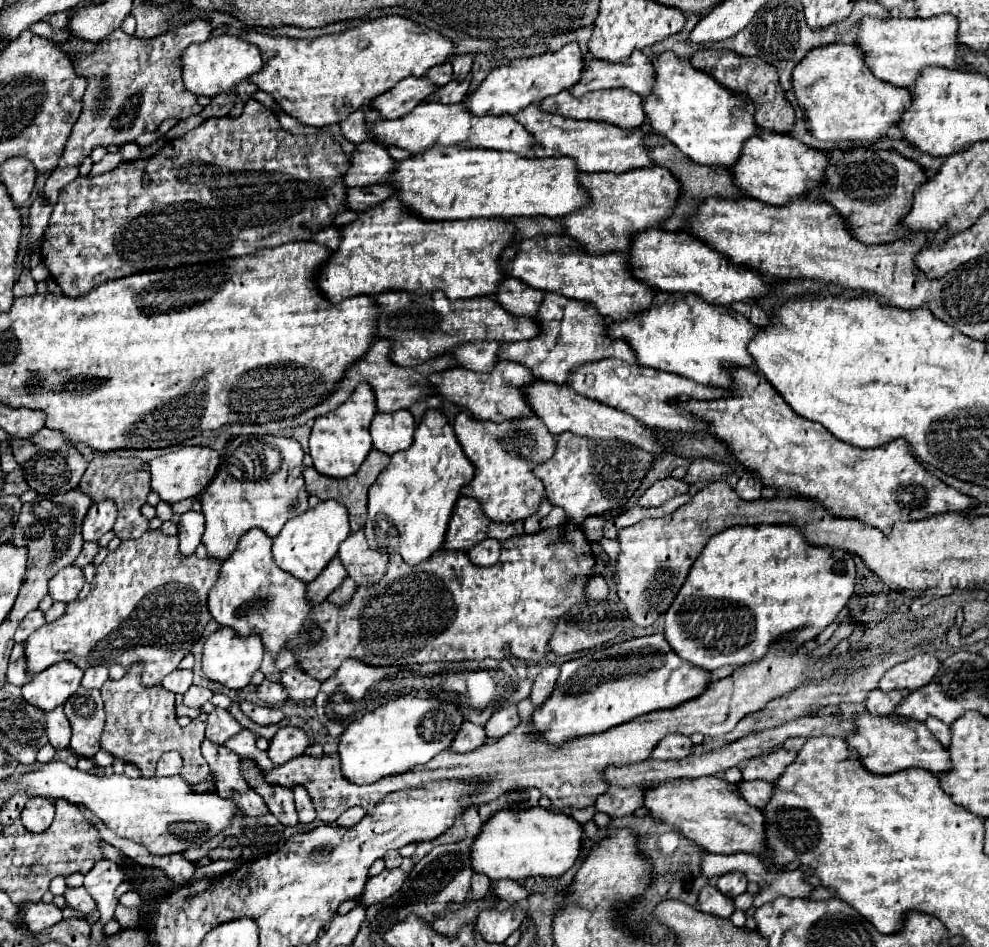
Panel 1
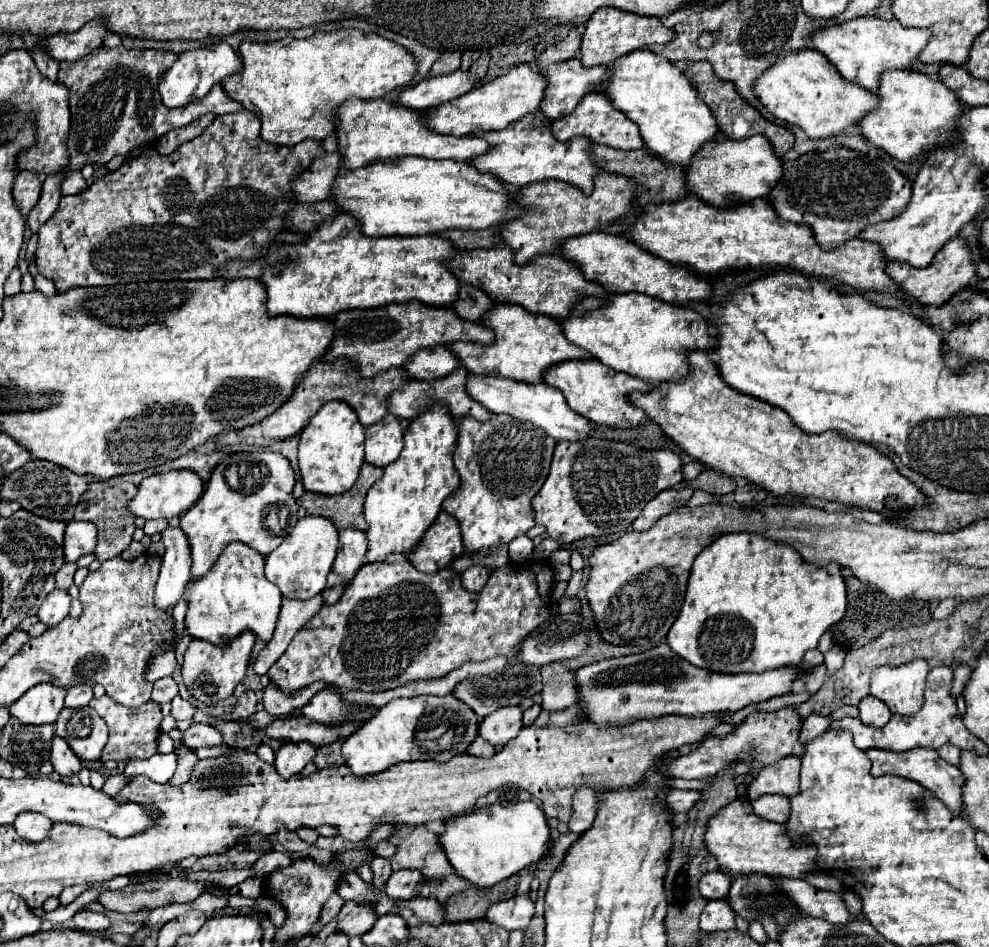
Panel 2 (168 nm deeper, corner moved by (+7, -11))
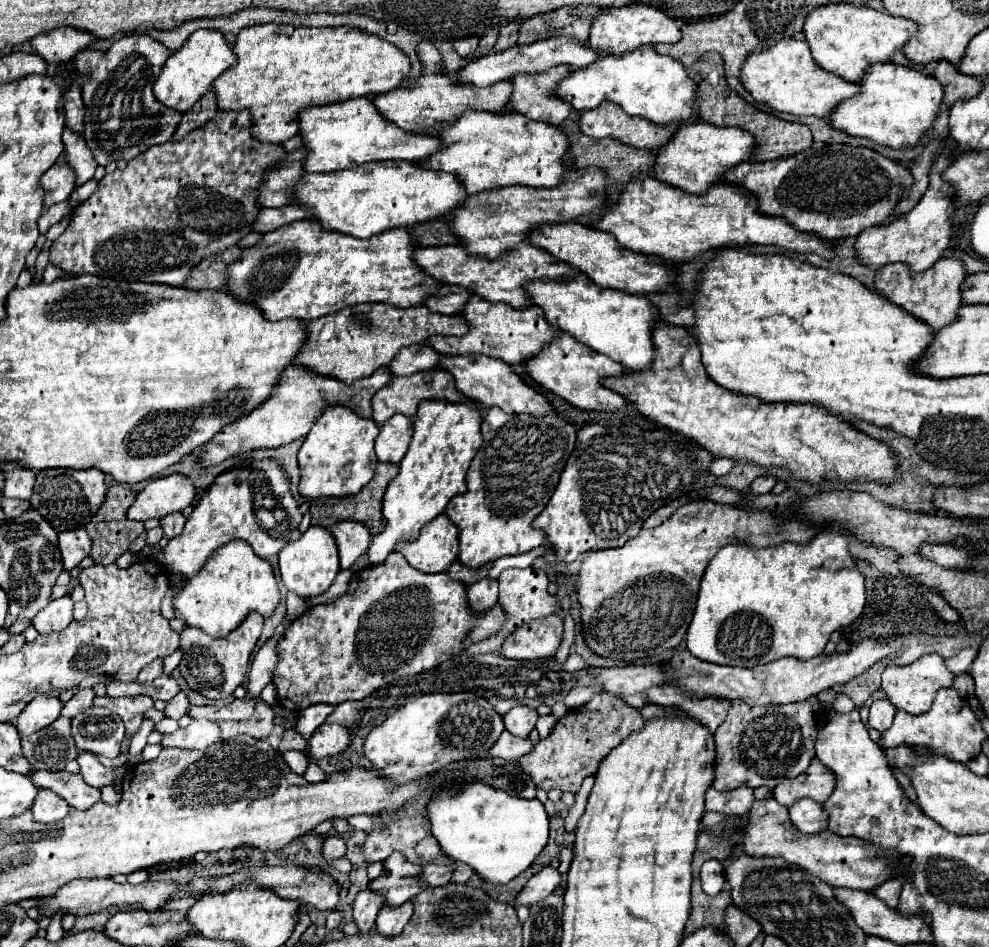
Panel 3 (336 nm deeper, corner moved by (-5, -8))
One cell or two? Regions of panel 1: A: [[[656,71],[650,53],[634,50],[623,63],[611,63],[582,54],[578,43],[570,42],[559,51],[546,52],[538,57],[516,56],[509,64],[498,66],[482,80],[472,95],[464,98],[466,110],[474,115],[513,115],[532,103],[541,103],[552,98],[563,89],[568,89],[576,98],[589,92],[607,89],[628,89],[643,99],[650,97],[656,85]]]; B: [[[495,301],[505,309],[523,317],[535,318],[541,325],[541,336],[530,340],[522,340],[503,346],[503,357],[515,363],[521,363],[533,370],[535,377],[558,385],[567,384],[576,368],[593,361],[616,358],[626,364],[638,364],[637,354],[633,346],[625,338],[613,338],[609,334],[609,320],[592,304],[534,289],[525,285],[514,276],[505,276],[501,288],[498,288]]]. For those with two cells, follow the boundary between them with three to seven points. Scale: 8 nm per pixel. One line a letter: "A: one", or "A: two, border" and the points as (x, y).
A: two, border (588, 57), (581, 76), (569, 90)
B: two, border (547, 292), (539, 306), (536, 317)

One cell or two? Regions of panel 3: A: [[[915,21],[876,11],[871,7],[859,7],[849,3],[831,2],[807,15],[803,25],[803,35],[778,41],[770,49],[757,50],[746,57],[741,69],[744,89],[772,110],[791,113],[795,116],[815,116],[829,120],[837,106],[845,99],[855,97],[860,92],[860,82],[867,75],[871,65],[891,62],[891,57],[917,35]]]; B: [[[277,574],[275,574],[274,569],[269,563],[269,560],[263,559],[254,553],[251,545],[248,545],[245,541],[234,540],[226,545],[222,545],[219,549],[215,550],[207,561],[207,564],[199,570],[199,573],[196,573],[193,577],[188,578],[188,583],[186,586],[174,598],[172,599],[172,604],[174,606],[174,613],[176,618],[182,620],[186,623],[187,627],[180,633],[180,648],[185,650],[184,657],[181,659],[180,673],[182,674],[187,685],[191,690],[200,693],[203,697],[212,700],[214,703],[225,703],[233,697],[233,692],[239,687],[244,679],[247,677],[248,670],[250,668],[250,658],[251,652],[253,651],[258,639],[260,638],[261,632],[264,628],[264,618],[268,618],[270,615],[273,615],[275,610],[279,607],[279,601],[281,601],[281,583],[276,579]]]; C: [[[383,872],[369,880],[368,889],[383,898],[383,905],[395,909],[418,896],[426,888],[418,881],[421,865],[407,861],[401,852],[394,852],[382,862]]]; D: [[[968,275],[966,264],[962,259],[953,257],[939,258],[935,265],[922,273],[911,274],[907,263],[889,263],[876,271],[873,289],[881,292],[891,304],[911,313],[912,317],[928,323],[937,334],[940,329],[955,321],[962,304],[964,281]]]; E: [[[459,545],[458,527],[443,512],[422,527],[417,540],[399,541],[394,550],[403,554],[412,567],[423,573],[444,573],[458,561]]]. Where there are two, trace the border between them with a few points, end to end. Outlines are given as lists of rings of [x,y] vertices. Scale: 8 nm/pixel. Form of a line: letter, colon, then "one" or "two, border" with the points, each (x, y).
A: two, border (803, 35), (809, 45), (812, 58), (821, 67), (850, 82), (859, 82)
B: two, border (264, 617), (259, 612), (253, 611), (227, 636), (218, 638), (195, 626), (187, 626)
C: one
D: one
E: one

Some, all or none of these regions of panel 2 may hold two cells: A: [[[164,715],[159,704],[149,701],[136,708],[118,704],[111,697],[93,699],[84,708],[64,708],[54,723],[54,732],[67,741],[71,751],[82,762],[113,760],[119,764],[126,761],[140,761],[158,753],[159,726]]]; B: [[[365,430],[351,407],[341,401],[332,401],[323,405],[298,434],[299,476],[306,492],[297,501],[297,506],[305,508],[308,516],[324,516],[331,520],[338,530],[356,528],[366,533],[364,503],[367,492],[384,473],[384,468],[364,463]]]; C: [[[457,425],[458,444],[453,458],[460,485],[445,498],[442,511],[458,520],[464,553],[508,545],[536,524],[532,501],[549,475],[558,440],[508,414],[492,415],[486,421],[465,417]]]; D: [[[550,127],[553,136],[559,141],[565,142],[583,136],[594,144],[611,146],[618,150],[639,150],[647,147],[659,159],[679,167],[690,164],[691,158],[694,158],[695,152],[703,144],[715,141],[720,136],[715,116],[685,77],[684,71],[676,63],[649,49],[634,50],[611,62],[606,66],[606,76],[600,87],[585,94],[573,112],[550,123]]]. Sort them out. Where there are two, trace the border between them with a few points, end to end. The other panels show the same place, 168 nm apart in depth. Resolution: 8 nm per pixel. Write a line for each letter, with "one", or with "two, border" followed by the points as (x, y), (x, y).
A: two, border (89, 706), (105, 722), (109, 731), (107, 741), (100, 753), (100, 758)
B: two, border (363, 462), (356, 479), (345, 491), (333, 495), (315, 493), (313, 491), (306, 492)
C: one
D: two, border (596, 91), (601, 93), (616, 110), (620, 111), (635, 125), (645, 146)

